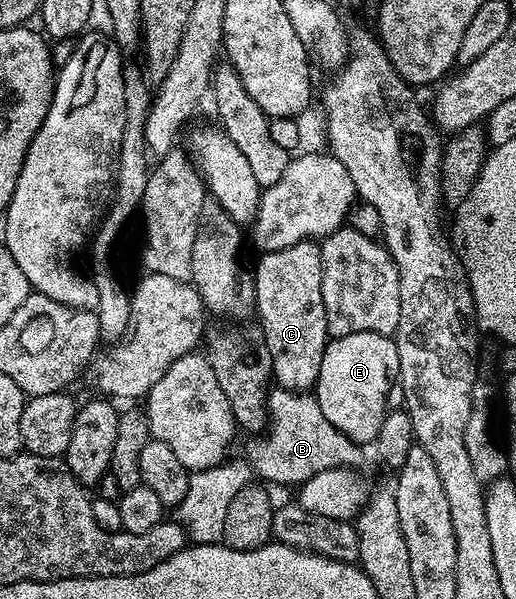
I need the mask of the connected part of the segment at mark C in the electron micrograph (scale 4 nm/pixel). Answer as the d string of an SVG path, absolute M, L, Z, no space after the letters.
M308 240L262 255L256 266L255 308L271 357L271 373L282 389L307 392L321 372L321 360L329 341L325 302L322 299L320 243Z

